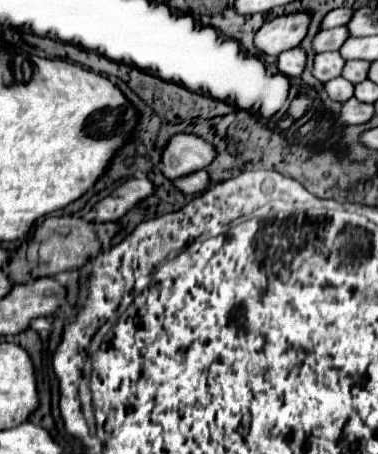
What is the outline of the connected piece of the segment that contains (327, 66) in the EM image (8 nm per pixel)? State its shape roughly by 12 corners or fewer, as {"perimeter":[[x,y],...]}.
{"perimeter":[[338,51],[318,53],[314,77],[322,83],[338,77],[344,59]]}

